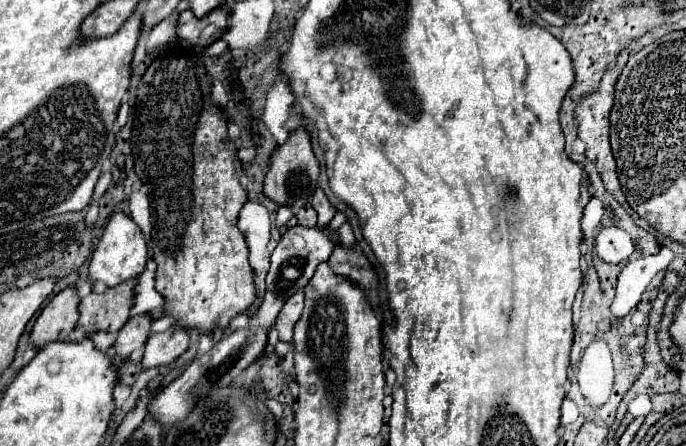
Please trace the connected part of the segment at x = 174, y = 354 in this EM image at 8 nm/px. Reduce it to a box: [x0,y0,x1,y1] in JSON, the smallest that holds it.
[143,326,189,368]

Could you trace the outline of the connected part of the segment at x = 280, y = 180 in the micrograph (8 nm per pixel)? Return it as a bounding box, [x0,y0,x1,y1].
[263,126,319,210]

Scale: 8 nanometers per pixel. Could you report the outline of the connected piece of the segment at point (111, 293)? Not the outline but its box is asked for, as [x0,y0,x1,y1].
[79,278,137,334]

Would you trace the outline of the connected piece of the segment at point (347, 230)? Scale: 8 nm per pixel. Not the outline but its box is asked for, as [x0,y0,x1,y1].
[339,222,355,248]

